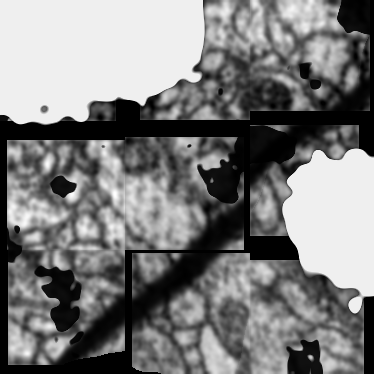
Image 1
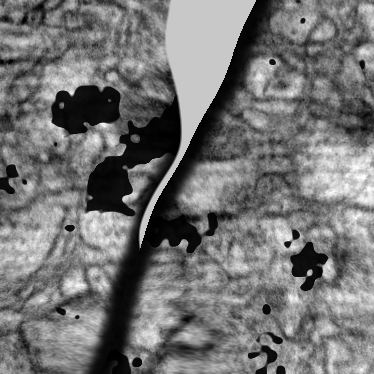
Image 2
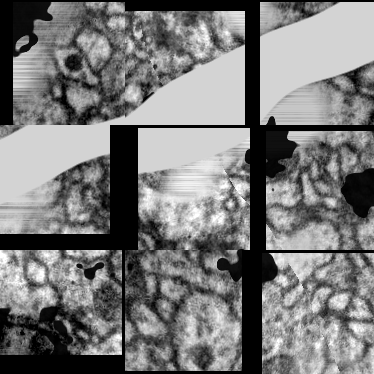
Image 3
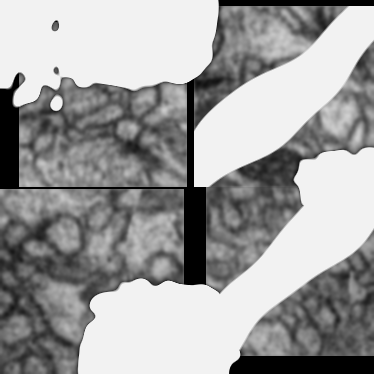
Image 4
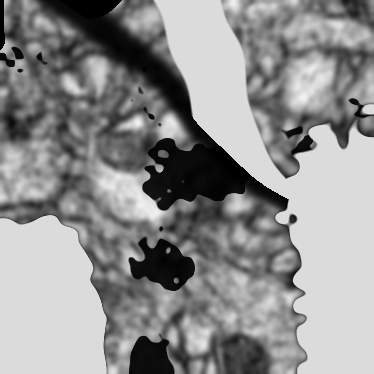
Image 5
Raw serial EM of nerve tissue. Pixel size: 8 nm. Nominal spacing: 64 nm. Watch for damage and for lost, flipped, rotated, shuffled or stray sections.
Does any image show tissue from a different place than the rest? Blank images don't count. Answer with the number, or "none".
none

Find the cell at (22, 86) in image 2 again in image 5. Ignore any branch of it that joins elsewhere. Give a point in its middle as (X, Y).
(345, 77)

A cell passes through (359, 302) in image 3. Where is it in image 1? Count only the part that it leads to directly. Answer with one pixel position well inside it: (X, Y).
(308, 311)

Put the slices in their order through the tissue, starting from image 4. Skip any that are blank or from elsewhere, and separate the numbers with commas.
4, 1, 5, 2, 3

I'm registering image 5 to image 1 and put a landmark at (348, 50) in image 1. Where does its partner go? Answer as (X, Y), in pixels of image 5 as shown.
(338, 68)

